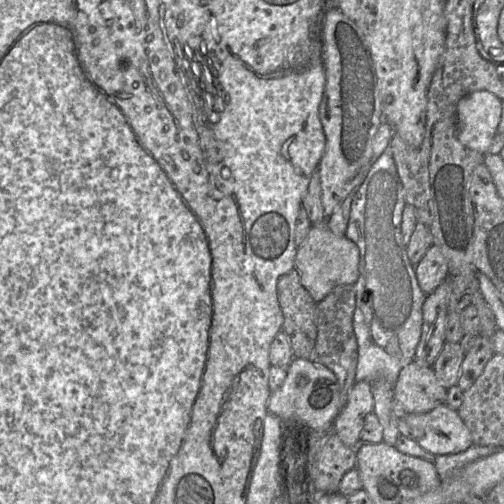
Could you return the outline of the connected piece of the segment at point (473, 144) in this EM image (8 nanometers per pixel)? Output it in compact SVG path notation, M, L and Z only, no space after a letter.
M480 90L464 96L457 104L457 137L467 148L489 153L502 113L502 100Z

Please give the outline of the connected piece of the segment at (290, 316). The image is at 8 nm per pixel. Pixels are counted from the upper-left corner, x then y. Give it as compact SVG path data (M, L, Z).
M296 268L278 279L277 297L284 317L282 332L288 336L294 358L309 359L317 337L317 303L302 286Z

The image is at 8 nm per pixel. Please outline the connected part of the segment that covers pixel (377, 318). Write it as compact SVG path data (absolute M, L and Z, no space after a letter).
M390 150L384 151L372 164L369 172L355 191L345 236L359 248L359 277L354 284L356 307L353 329L358 344L358 363L355 381L373 382L386 379L395 384L400 371L414 361L417 345L422 333L422 306L426 294L420 289L414 266L410 263L406 246L402 241L402 213L406 205L404 190Z

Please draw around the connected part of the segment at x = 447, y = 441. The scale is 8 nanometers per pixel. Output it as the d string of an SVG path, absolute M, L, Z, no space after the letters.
M393 402L393 416L401 435L415 441L421 448L434 455L457 454L473 445L472 435L458 414L446 403L423 413L409 413L399 402Z

